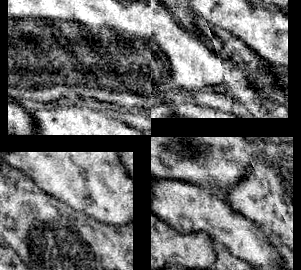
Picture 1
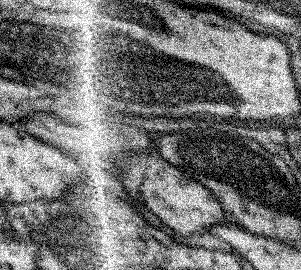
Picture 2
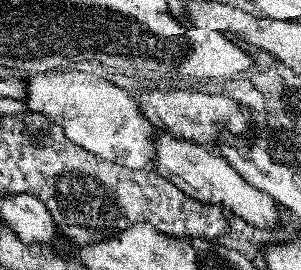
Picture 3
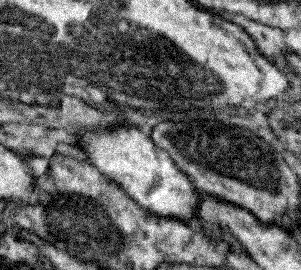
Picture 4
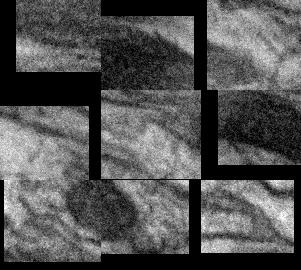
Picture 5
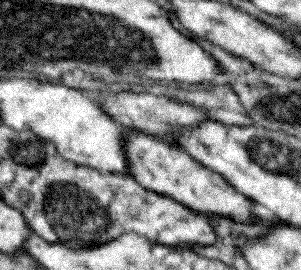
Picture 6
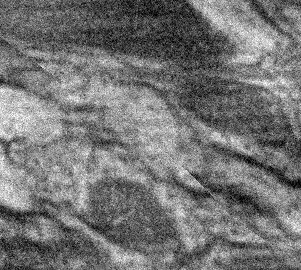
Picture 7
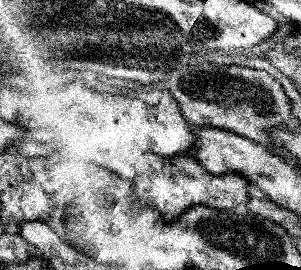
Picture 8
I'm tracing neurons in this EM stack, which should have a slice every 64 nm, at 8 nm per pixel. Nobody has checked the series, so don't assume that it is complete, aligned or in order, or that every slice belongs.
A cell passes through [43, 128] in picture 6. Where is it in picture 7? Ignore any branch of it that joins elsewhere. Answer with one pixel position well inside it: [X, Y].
[138, 118]

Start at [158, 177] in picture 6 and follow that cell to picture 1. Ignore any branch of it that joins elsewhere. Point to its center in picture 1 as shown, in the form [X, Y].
[191, 209]

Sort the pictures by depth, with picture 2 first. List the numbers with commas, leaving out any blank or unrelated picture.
2, 5, 4, 7, 8, 1, 3, 6

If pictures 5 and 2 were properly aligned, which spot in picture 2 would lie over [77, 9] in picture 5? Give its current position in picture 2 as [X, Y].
[38, 50]

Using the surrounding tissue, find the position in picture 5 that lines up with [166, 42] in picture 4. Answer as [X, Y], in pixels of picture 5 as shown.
[168, 45]

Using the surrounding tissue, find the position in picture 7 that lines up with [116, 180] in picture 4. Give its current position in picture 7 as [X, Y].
[166, 165]

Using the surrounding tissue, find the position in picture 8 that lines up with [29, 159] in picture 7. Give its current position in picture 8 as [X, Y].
[1, 179]

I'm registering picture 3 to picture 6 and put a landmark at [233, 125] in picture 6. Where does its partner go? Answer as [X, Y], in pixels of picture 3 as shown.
[244, 117]

